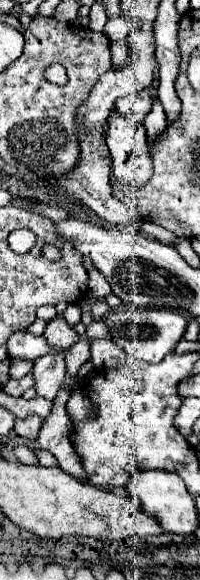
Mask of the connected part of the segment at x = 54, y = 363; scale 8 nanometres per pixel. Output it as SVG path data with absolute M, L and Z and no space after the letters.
M49 353L49 355L35 359L31 373L35 377L37 395L41 395L45 399L53 399L63 383L71 383L73 389L77 389L75 379L69 379L65 375L65 356L66 353Z

